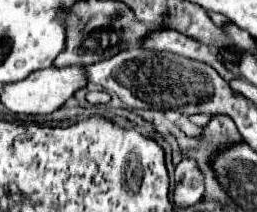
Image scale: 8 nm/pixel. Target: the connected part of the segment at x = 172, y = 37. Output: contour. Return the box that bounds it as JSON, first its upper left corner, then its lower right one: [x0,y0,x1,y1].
[142,29,240,81]

